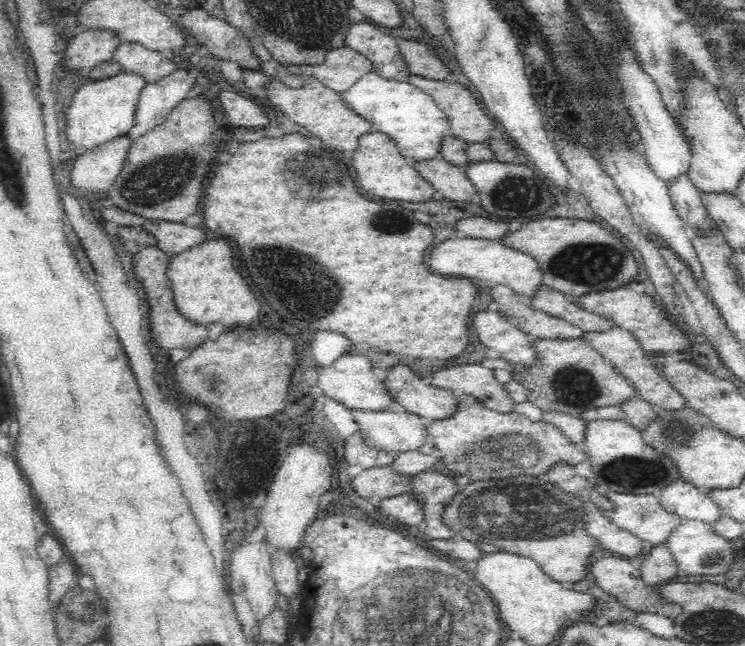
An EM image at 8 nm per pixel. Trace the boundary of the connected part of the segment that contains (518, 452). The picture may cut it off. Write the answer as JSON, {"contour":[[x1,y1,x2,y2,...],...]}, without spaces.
{"contour":[[458,395,460,404,454,416,432,423,428,434,436,445,441,458,448,470,453,474,466,475,470,480,504,478,521,474,544,475,558,462,567,462,576,466,590,460,590,452,584,448,588,422,582,416,561,413,557,410,543,411,541,420,530,420,518,412,501,413,486,407,478,397,472,395]]}

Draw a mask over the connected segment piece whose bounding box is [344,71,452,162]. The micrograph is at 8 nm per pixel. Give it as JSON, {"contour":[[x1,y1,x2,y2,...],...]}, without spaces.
{"contour":[[372,71,346,90,344,96,356,112,374,123,374,131,383,132,398,141,402,155,414,162,440,156,444,138,452,135,450,115,438,107,433,96,410,81,388,79]]}

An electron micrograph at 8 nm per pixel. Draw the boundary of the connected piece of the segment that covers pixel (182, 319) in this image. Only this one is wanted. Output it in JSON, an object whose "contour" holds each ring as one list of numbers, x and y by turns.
{"contour":[[143,245,140,252,134,257,134,270,138,280,142,282,150,305,150,324,154,342,166,350,171,348,190,348,194,350,208,338,208,324,190,320,184,316,176,305,175,292,172,288,172,281,168,276,171,254,166,253,157,245]]}

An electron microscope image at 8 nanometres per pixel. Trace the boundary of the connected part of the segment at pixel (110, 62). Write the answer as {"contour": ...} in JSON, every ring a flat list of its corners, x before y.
{"contour":[[86,27,68,40,63,56,65,69,89,70,92,79,103,79,121,71,113,53,121,43,118,33,104,27]]}

